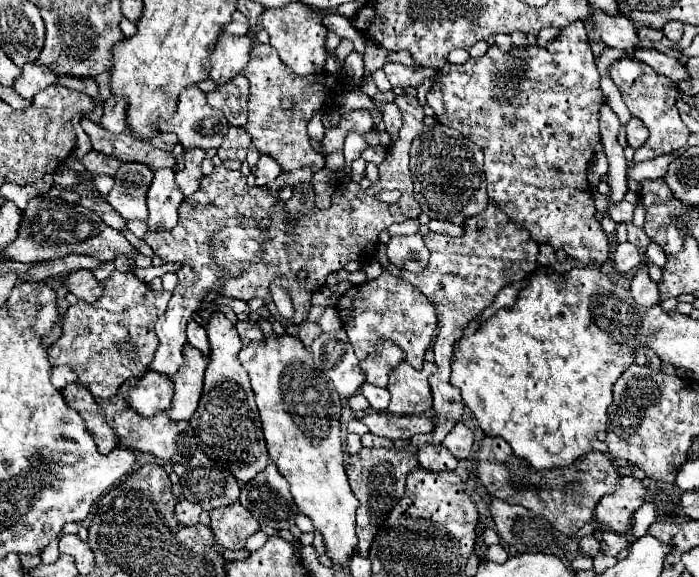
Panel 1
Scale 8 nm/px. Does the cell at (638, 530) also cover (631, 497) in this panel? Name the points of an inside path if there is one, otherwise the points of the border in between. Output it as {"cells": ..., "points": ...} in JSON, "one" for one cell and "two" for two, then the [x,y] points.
{"cells":"two","points":[[630,535],[630,532],[634,524],[634,513],[636,513],[636,511],[640,509],[640,507],[642,507],[642,505],[645,502],[653,501]]}

